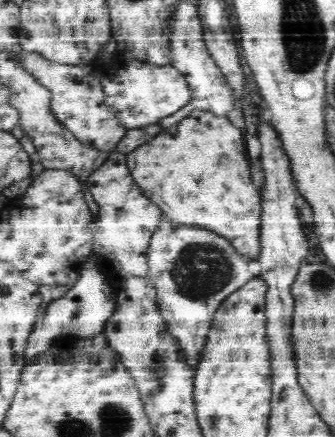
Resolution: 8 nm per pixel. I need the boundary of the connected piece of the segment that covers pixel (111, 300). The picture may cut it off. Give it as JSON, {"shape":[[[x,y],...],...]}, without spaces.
{"shape":[[[93,255],[85,263],[85,267],[87,269],[81,273],[81,277],[77,279],[74,286],[64,297],[51,303],[47,315],[35,323],[33,333],[29,335],[29,341],[27,341],[27,349],[25,349],[27,361],[31,361],[37,353],[45,351],[51,345],[51,339],[55,339],[61,333],[73,333],[77,337],[93,337],[105,331],[107,321],[113,317],[117,309],[117,294],[109,287],[107,279],[99,273]]]}

